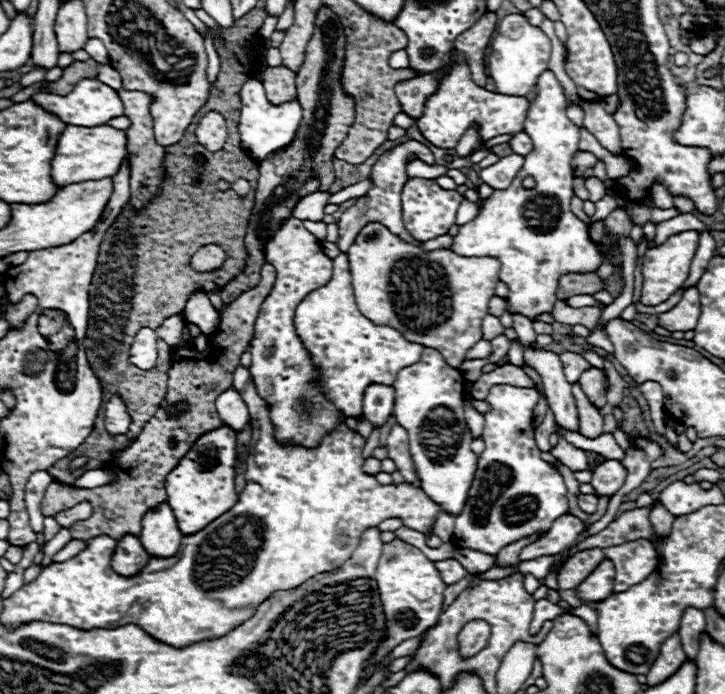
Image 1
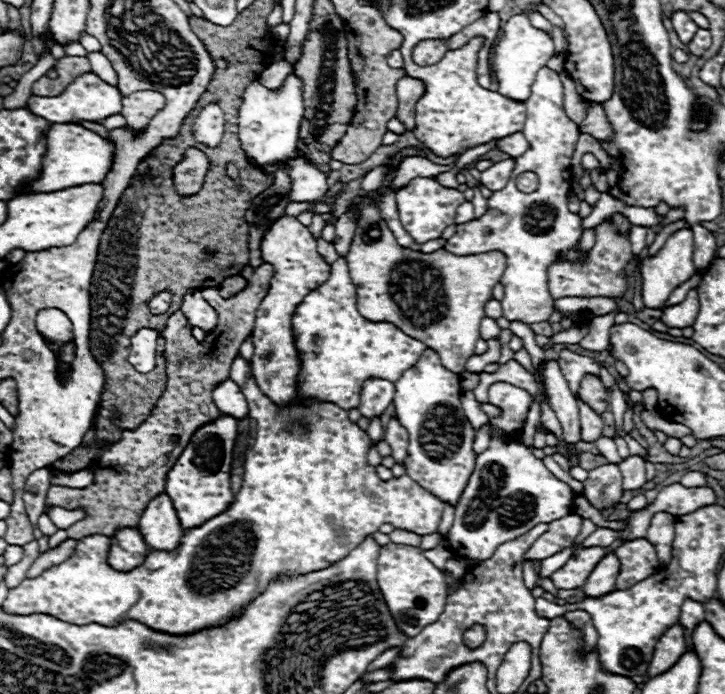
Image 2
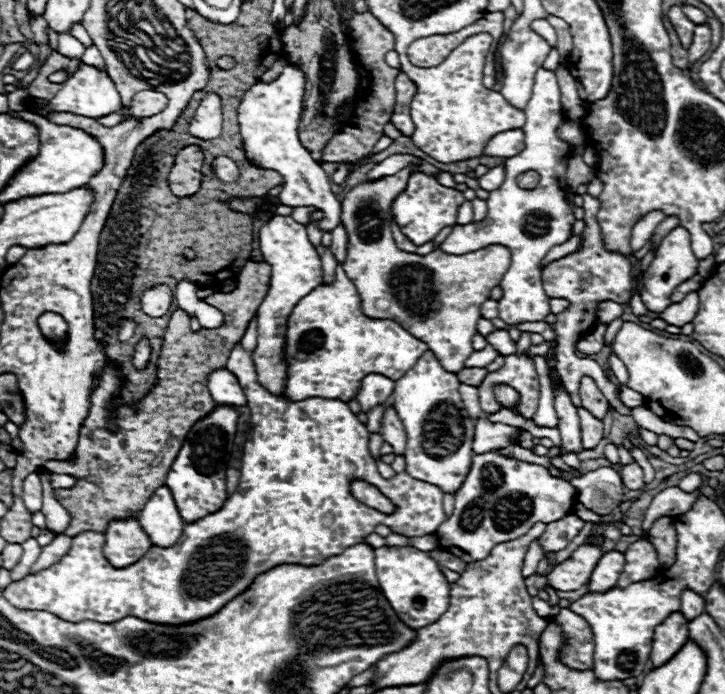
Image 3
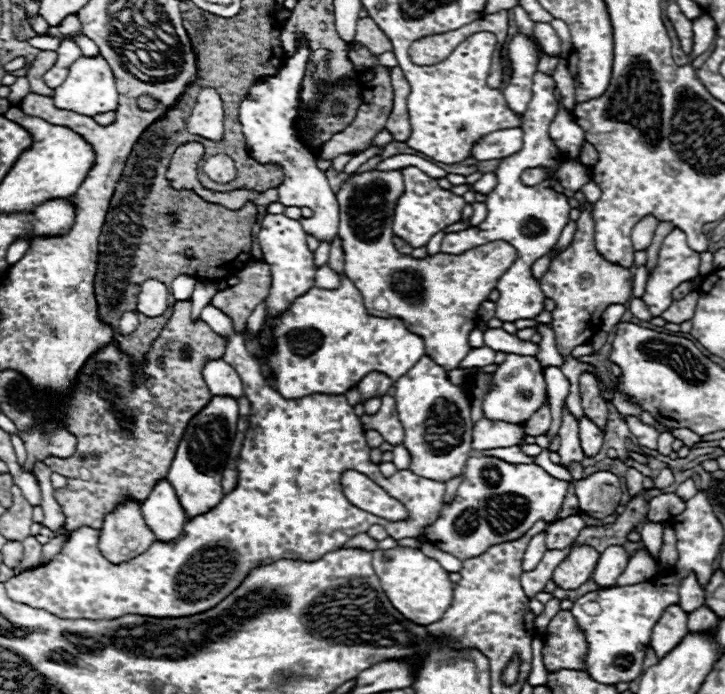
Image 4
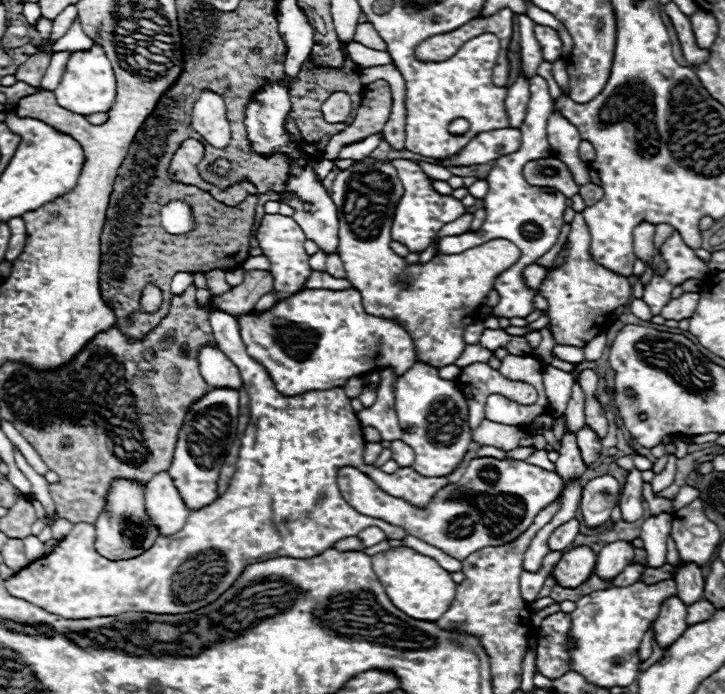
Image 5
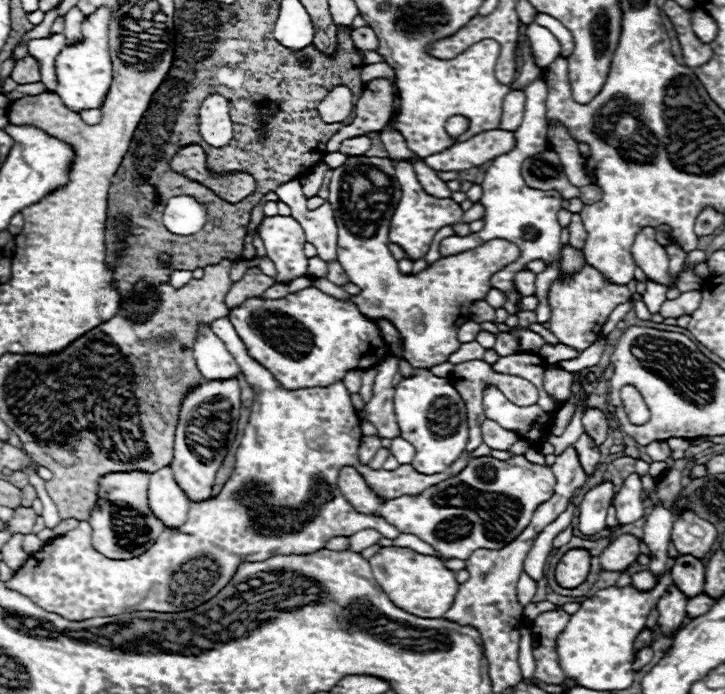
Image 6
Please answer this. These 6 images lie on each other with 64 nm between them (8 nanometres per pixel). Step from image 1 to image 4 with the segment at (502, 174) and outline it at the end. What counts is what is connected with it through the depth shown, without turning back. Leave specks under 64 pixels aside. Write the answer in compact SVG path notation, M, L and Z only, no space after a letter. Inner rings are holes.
M488 172L484 174L476 184L474 184L474 192L482 192L482 194L488 194L496 188L498 184L498 178L496 178L496 172Z

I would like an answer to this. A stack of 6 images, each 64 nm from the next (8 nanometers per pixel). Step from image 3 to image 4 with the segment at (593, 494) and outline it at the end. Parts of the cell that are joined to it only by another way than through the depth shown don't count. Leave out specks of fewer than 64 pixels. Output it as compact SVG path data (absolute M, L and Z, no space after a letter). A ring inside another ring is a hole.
M608 470L594 472L574 484L580 510L588 512L592 518L610 516L622 498L620 478Z

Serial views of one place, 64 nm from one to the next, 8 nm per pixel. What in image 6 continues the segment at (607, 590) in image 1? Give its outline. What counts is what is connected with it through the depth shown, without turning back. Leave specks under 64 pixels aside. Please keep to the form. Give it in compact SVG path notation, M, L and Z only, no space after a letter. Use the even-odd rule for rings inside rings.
M630 534L618 536L598 556L602 570L604 572L622 572L622 570L626 570L638 558L638 554L640 554L638 544L640 544L640 540L630 536Z

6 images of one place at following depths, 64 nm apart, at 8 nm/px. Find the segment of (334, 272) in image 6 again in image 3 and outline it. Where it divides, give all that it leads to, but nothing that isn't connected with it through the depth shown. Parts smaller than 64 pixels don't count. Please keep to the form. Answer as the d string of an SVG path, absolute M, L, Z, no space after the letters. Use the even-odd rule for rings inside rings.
M338 224L332 232L332 252L338 260L338 264L342 264L346 260L346 250L348 250L348 232L344 228L344 224Z

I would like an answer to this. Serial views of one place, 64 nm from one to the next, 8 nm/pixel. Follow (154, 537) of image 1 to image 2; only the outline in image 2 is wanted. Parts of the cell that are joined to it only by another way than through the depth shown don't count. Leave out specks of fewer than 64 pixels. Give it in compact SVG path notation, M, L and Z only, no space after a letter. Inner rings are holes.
M166 494L154 498L146 506L140 518L140 534L144 542L150 546L150 550L172 552L176 550L176 546L180 546L180 538L184 530L180 526L172 500Z

